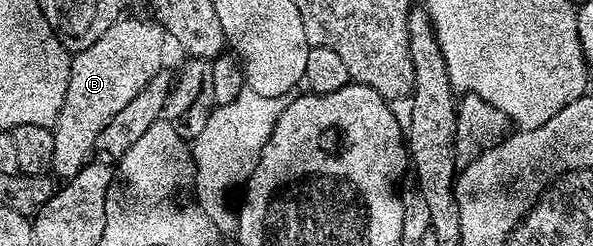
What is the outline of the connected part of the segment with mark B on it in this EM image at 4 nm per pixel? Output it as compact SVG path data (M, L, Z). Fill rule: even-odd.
M122 17L103 33L103 37L99 37L99 41L95 41L95 45L70 58L67 97L63 97L57 122L51 128L55 139L51 171L58 180L75 177L75 173L90 162L99 131L163 70L165 43L167 36L160 24Z

